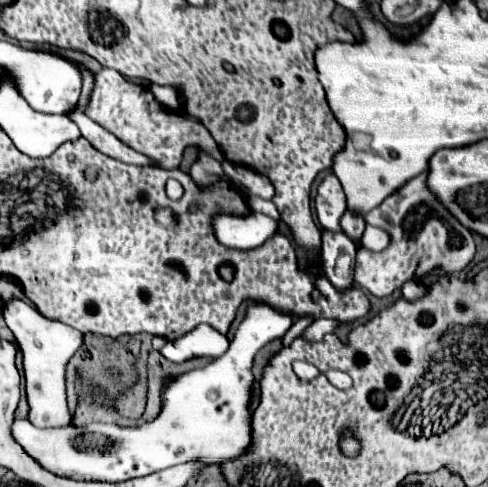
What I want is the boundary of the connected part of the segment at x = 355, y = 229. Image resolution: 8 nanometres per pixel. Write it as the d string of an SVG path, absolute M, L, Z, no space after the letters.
M345 211L343 213L343 233L353 239L353 241L359 241L363 237L363 231L365 231L365 221L363 217L351 213L351 211Z

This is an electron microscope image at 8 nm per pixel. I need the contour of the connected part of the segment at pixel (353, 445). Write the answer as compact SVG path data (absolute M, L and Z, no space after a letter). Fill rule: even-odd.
M343 429L341 439L339 439L339 447L341 447L341 449L343 449L343 453L345 453L345 455L349 455L349 457L359 455L359 449L361 449L359 441L355 441L355 439L351 439L351 437L353 437L353 435L351 435L351 431Z

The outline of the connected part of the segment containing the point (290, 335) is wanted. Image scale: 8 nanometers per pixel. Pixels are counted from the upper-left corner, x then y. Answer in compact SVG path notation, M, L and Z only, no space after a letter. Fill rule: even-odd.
M300 317L296 320L296 322L291 326L291 328L287 331L282 339L282 346L289 346L292 341L301 335L301 333L305 330L313 322L311 317Z

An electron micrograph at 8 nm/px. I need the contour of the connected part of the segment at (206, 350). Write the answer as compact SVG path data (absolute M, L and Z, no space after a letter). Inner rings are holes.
M203 323L195 331L189 331L175 341L167 341L161 349L161 355L173 363L183 363L193 357L221 357L227 347L227 337Z

